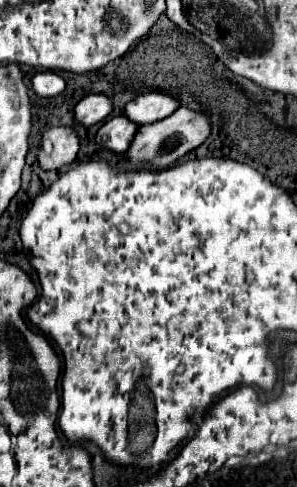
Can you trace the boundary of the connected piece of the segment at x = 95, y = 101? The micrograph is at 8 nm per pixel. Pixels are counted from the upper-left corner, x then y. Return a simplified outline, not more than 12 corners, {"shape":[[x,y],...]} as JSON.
{"shape":[[105,94],[85,96],[75,106],[75,118],[93,126],[113,112]]}

